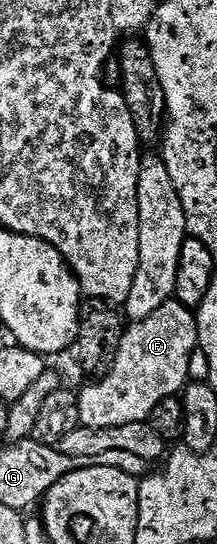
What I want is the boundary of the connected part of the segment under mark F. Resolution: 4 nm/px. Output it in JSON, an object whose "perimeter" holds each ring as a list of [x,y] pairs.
{"perimeter":[[[176,298],[168,300],[155,314],[134,320],[124,329],[119,352],[113,368],[105,376],[89,382],[79,392],[79,418],[83,428],[106,428],[107,426],[127,426],[127,422],[148,421],[151,410],[163,402],[163,398],[177,396],[190,383],[189,367],[193,364],[193,352],[198,351],[197,318],[194,309],[183,306]]]}

